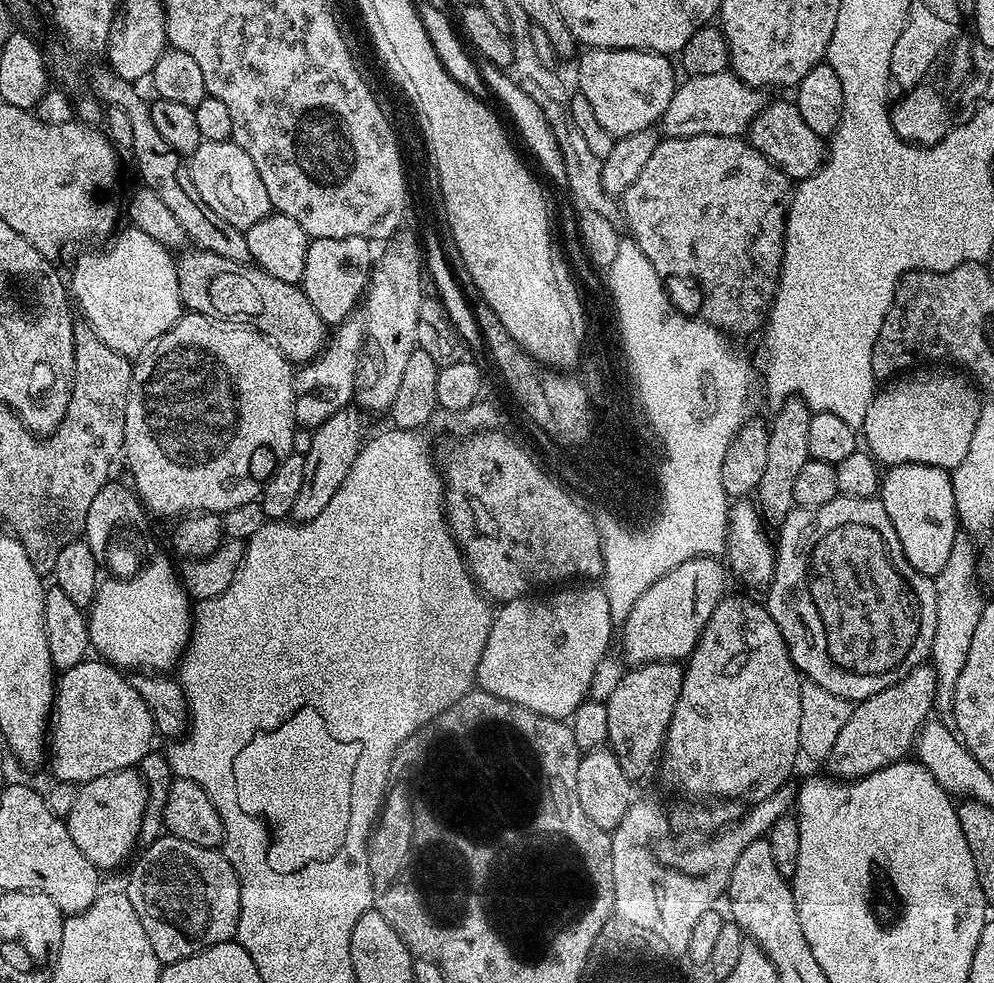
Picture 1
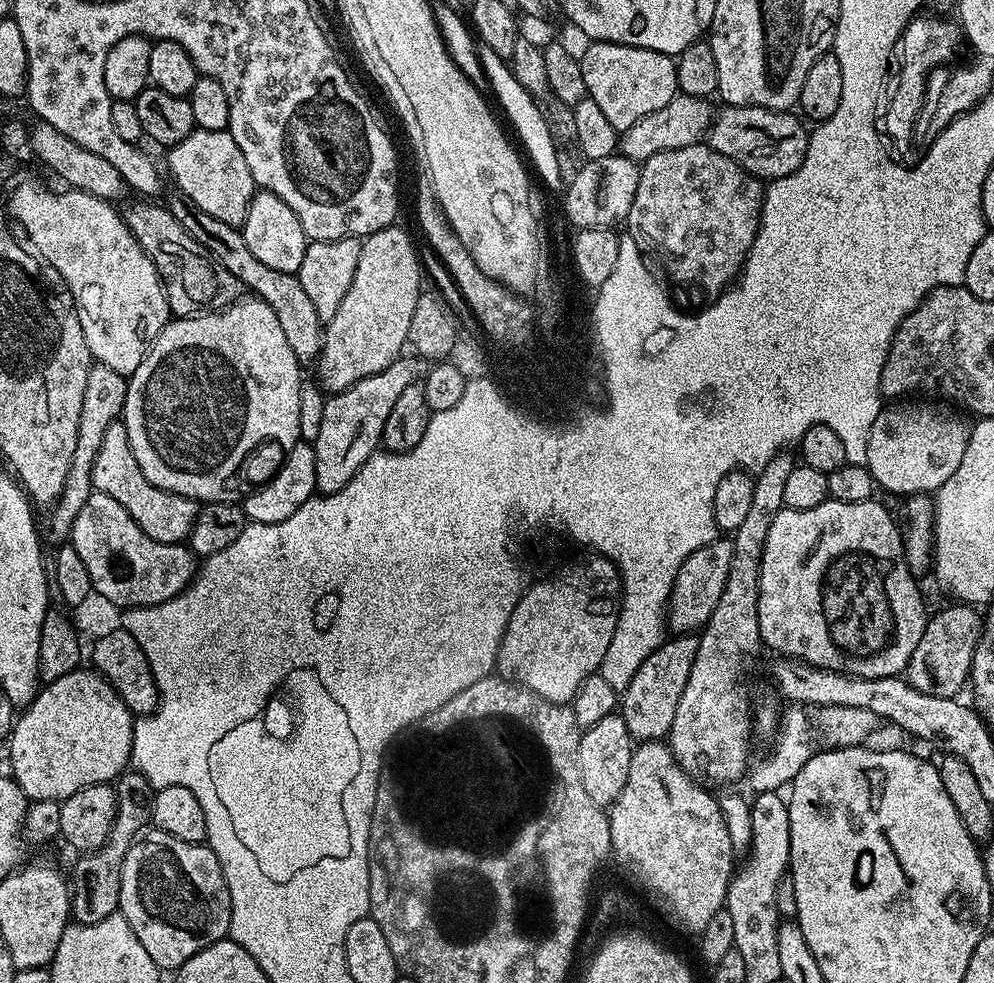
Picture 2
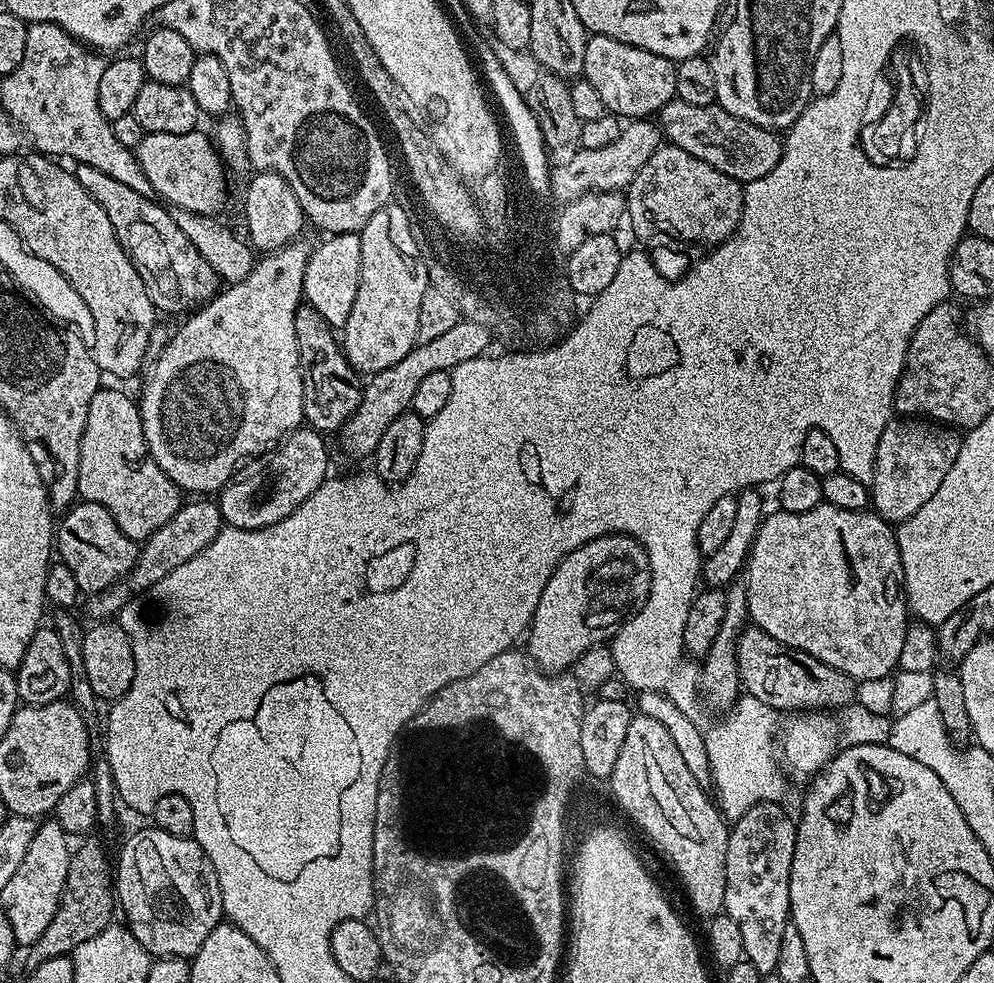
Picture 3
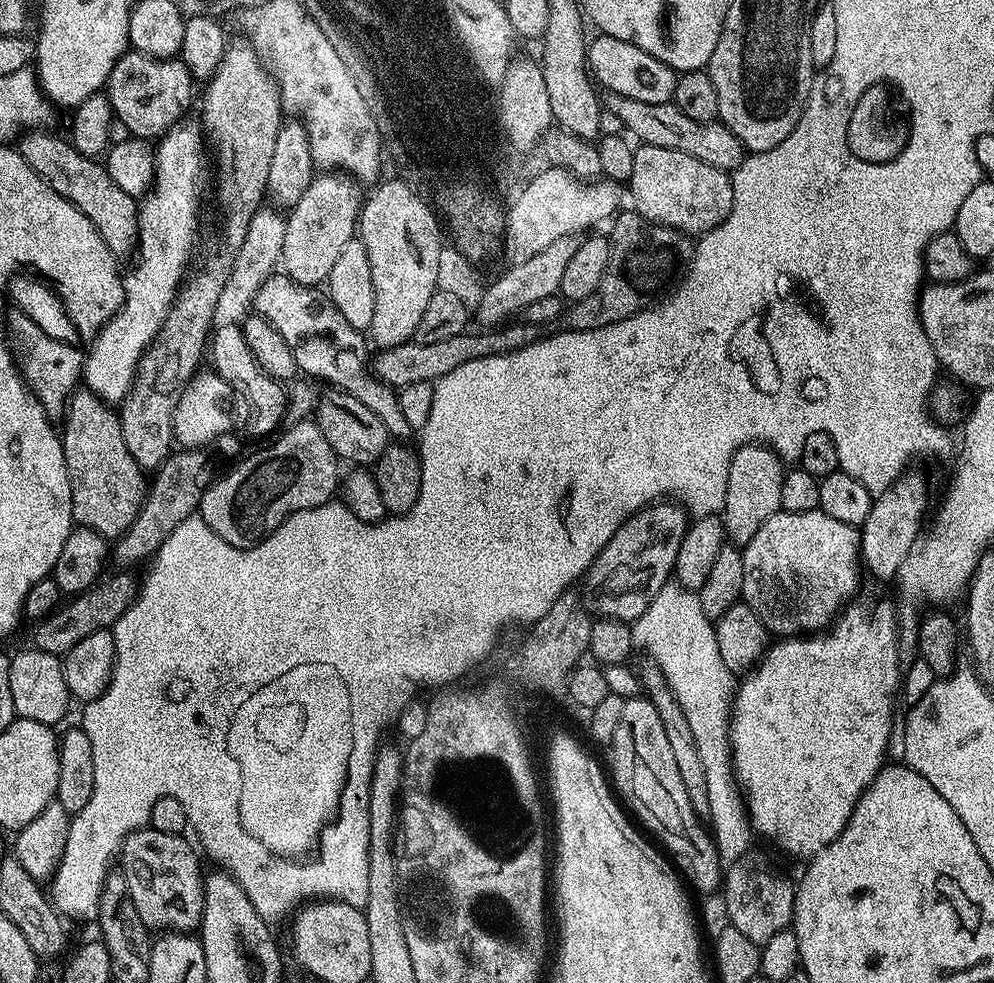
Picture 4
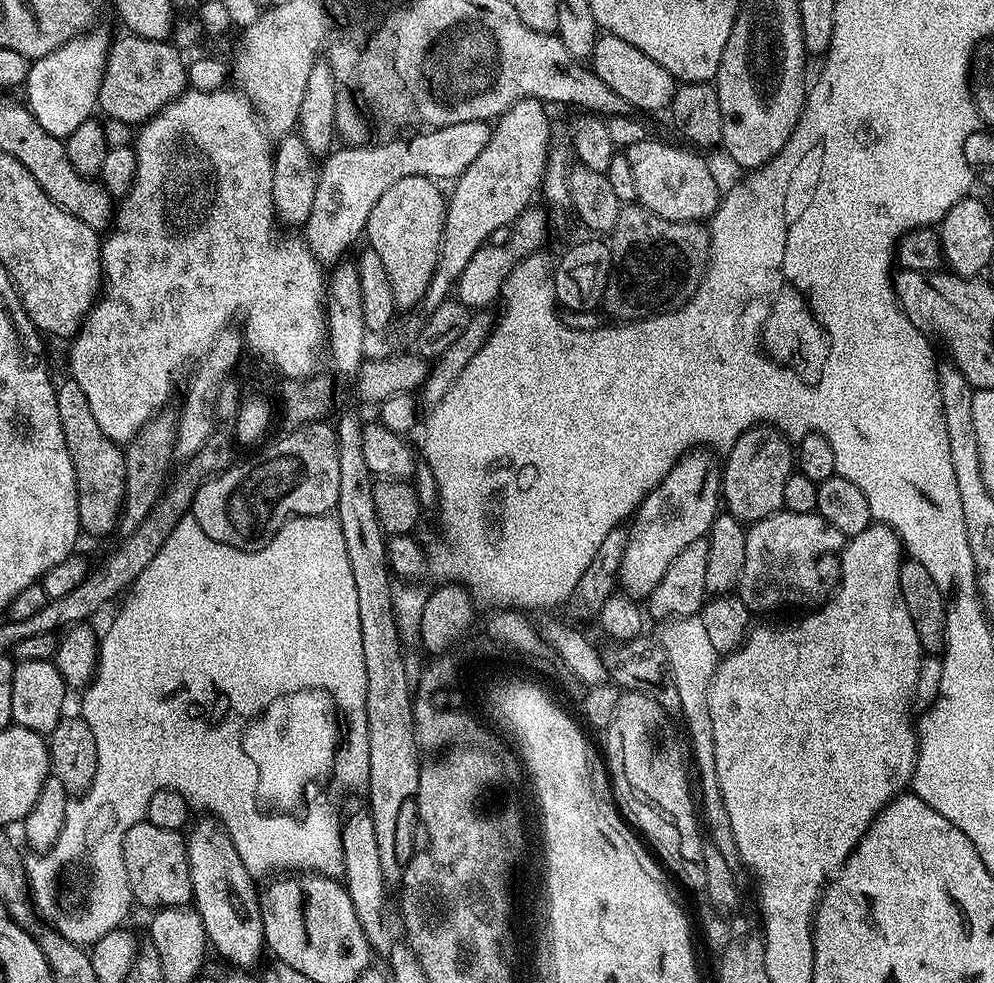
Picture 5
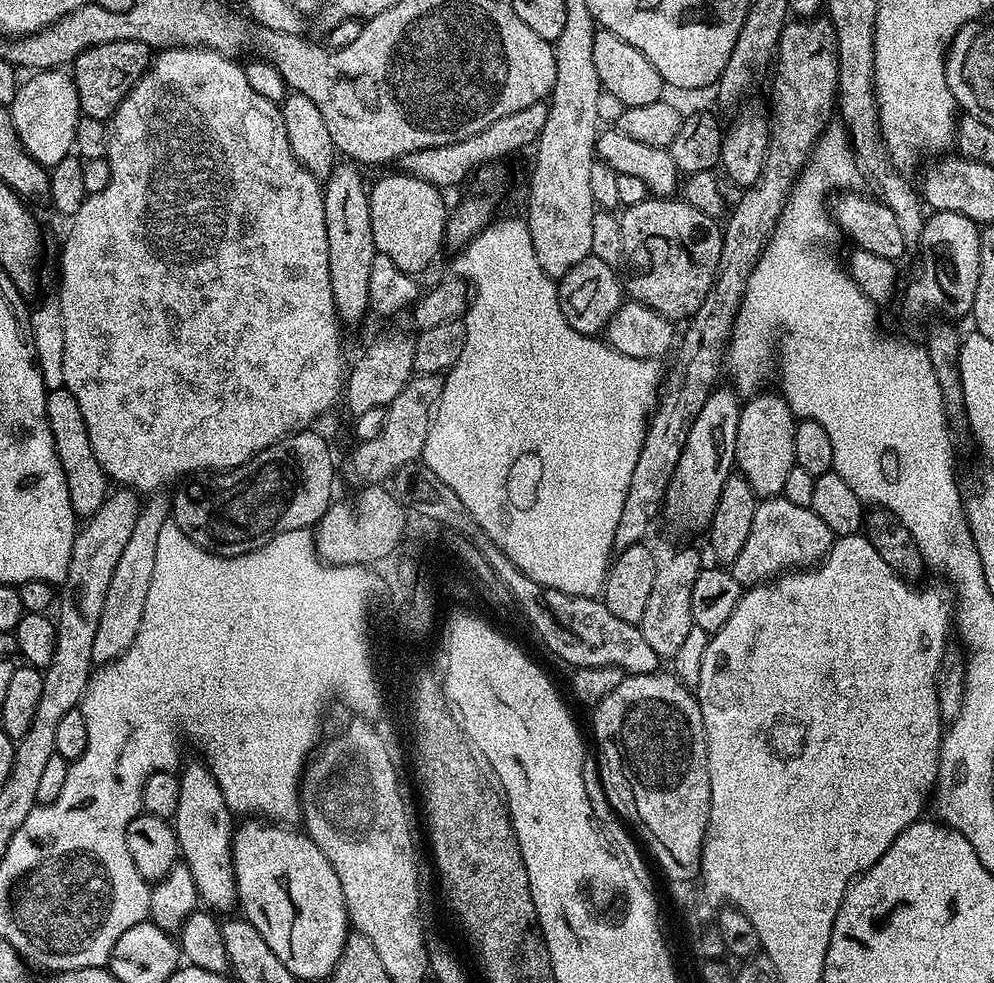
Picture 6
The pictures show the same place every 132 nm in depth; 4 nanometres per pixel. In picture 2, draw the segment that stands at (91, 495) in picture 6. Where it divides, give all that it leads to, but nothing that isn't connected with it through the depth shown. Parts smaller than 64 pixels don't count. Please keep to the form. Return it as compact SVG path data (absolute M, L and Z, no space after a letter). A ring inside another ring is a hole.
M123 422L112 423L106 434L102 434L102 444L98 446L98 454L92 463L92 487L115 498L126 509L126 514L142 526L145 534L154 538L154 542L185 543L201 510L197 501L162 490L144 477L134 458L134 450L130 450L130 437Z

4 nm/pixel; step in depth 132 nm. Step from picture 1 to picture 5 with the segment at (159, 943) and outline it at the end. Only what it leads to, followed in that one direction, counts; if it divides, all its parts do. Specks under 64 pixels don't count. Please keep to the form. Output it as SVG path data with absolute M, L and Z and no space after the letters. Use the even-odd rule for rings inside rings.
M147 822L130 826L124 839L124 861L132 899L137 905L145 904L151 910L159 910L192 904L188 845L180 832L162 830L162 826Z

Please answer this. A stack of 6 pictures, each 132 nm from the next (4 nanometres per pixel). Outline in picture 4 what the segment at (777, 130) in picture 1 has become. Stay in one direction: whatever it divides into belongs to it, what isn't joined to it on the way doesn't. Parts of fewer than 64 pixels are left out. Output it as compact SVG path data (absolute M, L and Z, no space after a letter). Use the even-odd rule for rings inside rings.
M609 95L607 99L606 108L621 119L623 127L640 144L682 150L710 166L725 170L734 170L745 160L746 145L724 124L690 118L690 114L686 114L674 102L667 104L634 102L634 98L614 95Z

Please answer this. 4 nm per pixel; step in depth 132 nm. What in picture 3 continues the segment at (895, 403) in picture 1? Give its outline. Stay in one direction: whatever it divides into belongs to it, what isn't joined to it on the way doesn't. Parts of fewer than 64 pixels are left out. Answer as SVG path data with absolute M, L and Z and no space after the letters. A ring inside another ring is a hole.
M893 418L882 430L882 438L878 438L878 454L876 455L876 473L870 485L870 504L877 516L889 522L899 522L918 514L930 498L942 486L942 478L950 474L950 466L954 466L954 458L958 458L961 437L951 427L939 422L929 422L924 418Z

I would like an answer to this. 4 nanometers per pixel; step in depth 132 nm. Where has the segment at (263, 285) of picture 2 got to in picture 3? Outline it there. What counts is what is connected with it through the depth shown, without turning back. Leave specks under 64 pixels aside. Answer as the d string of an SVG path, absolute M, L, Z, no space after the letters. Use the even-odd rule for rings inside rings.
M307 302L301 303L294 318L294 334L298 338L300 373L304 383L304 419L307 427L321 433L339 433L340 427L358 410L362 380L344 356L337 333Z

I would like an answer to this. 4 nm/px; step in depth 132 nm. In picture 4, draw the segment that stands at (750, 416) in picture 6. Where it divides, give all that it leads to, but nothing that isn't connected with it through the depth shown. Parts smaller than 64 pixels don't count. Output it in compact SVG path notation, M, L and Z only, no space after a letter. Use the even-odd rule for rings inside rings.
M748 444L734 454L726 482L726 502L722 513L725 537L733 545L748 544L750 538L758 534L762 522L770 519L775 512L781 511L784 473L780 457L772 449L765 448L763 444Z

